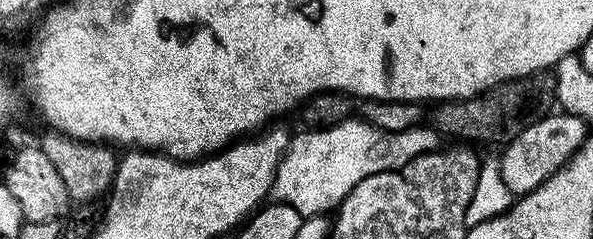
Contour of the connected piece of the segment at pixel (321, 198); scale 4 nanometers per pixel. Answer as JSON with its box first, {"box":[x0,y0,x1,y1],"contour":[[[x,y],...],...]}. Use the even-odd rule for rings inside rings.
{"box":[272,116,428,218],"contour":[[[357,116],[347,118],[341,125],[334,126],[333,129],[300,130],[301,132],[290,137],[284,155],[280,158],[279,166],[275,171],[275,179],[272,182],[272,195],[276,201],[287,202],[297,208],[299,214],[305,218],[328,213],[336,209],[343,198],[365,176],[385,170],[399,169],[409,159],[424,153],[428,146],[427,136],[422,130],[423,128],[418,126],[403,132],[387,132]]]}

